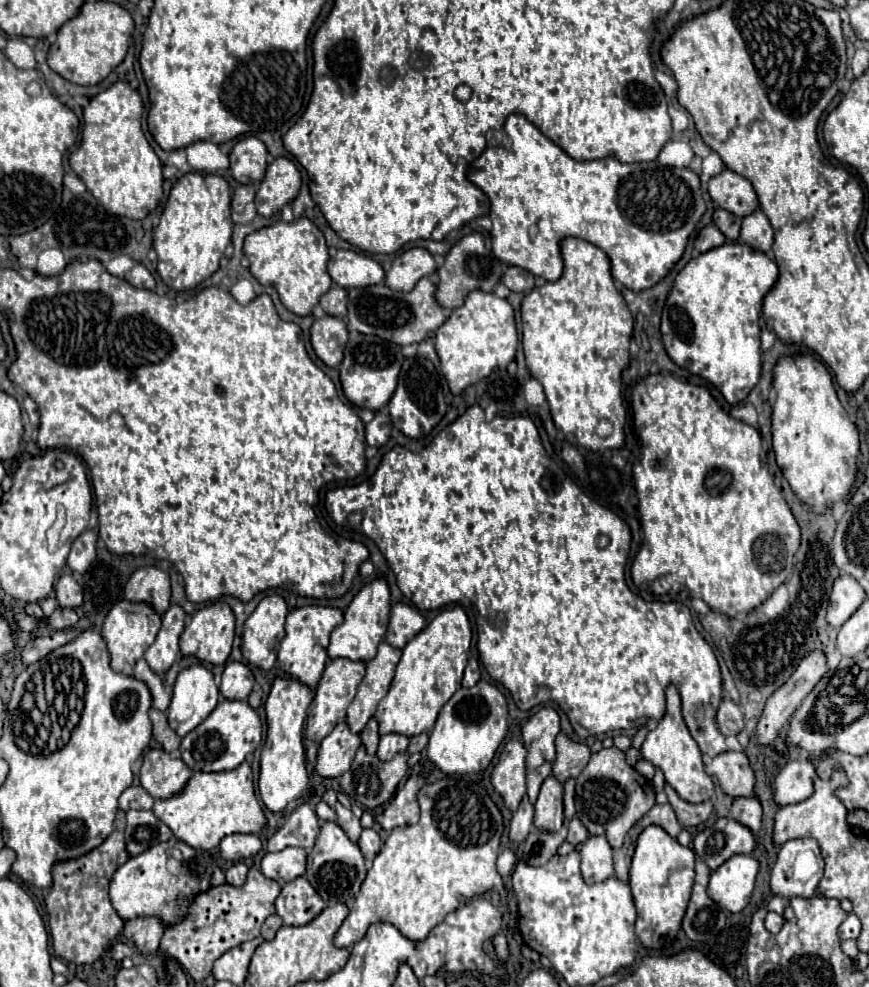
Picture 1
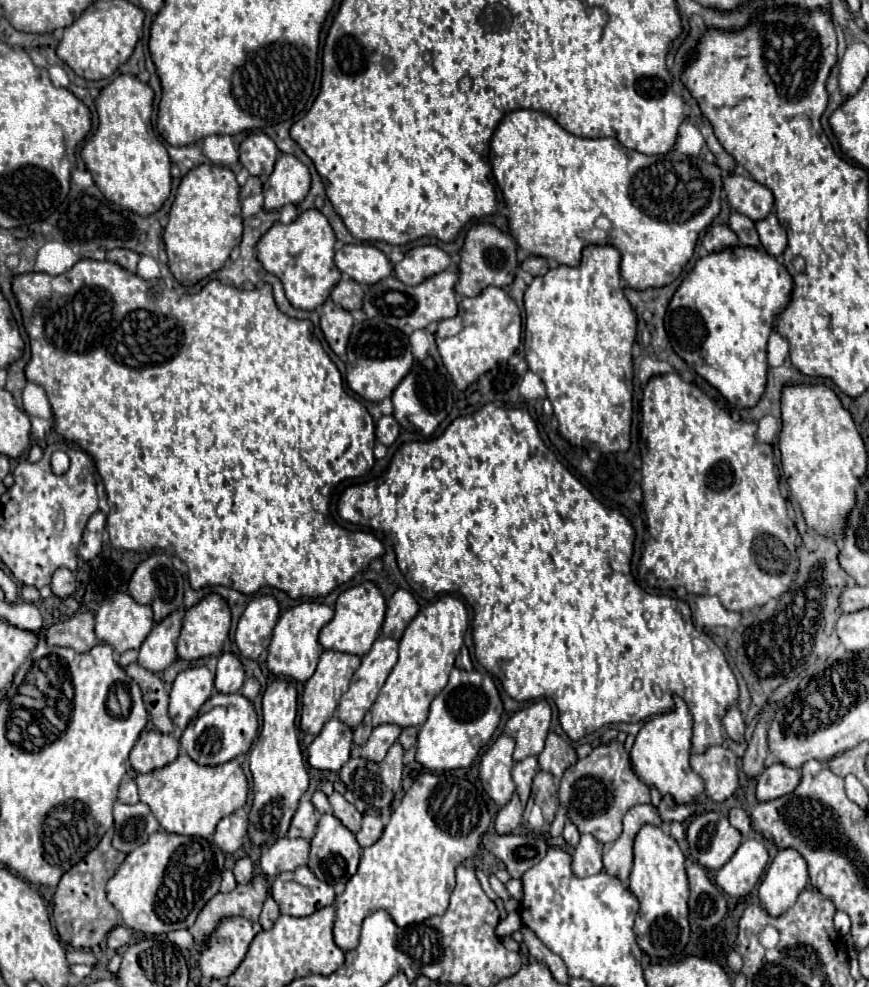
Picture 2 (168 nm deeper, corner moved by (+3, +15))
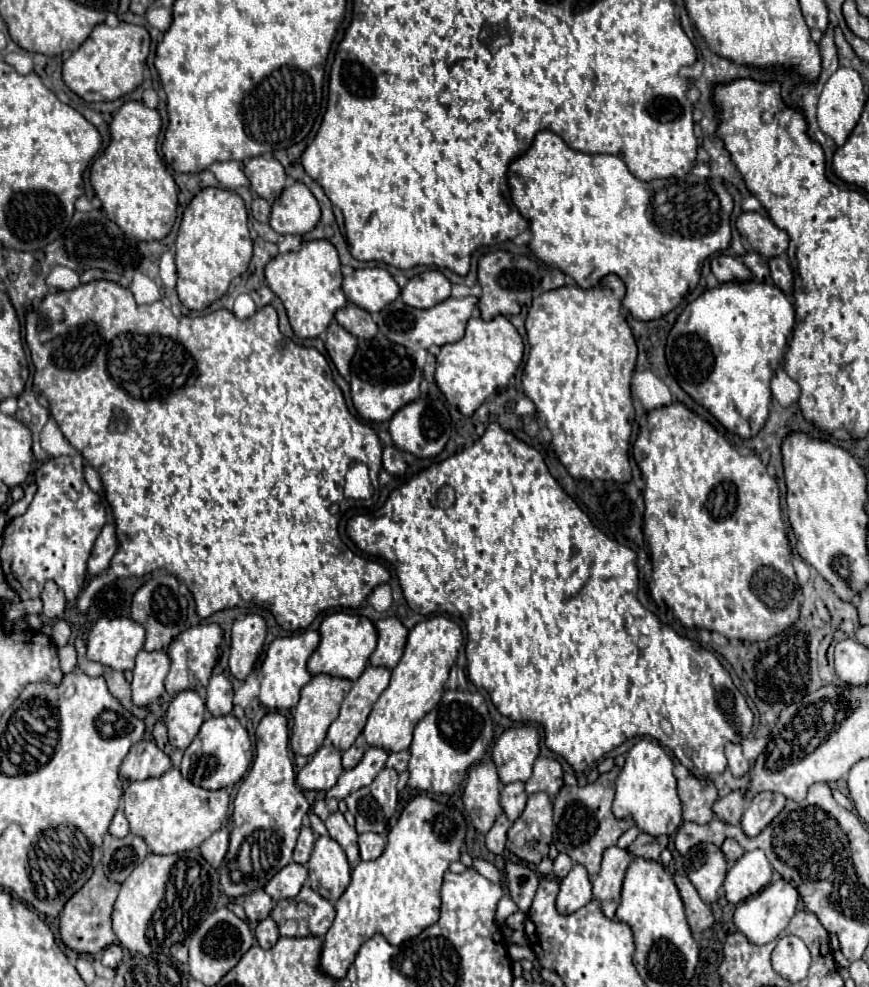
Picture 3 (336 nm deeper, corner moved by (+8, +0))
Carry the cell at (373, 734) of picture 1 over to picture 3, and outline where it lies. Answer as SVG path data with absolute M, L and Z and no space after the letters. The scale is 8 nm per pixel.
M359 735L357 741L343 753L343 769L353 769L361 761L365 749L367 749L367 743L365 743L363 735Z

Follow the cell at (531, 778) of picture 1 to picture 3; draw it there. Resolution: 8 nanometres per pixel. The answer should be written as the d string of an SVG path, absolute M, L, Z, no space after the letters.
M509 783L501 789L501 807L509 823L513 823L523 813L525 803L527 803L527 793L523 783Z

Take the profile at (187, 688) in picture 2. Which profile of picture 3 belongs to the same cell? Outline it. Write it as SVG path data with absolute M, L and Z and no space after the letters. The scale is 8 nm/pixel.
M181 691L171 701L165 717L169 729L169 743L175 749L185 751L199 733L203 721L205 721L205 701L195 691Z

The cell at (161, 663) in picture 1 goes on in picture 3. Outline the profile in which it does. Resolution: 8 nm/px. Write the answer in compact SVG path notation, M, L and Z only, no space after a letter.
M139 651L133 669L133 703L139 707L147 707L157 701L165 691L163 681L169 671L169 657L165 651Z

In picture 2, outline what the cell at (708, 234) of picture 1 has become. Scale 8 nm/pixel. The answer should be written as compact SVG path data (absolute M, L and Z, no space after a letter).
M718 224L718 226L710 226L704 234L702 234L702 246L708 250L708 252L716 252L720 248L728 248L732 244L738 244L738 238L736 234L726 228L724 224Z

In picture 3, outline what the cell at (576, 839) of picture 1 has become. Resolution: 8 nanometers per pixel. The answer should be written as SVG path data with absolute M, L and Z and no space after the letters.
M561 853L561 855L555 859L555 863L553 863L553 875L555 875L557 879L563 879L563 877L569 873L571 867L573 867L571 859L567 859L567 855Z

